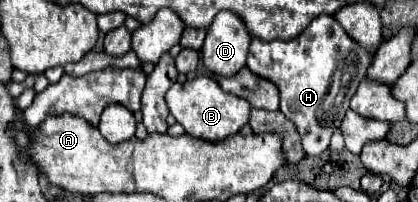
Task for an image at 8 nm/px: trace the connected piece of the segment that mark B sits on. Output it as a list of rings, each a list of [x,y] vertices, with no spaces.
[[[200,75],[186,83],[174,83],[166,93],[166,103],[172,117],[184,127],[184,131],[190,137],[212,141],[212,143],[222,141],[238,133],[244,125],[248,125],[250,109],[252,109],[250,103],[246,103],[246,99],[226,93],[214,77],[206,77],[206,75]]]

